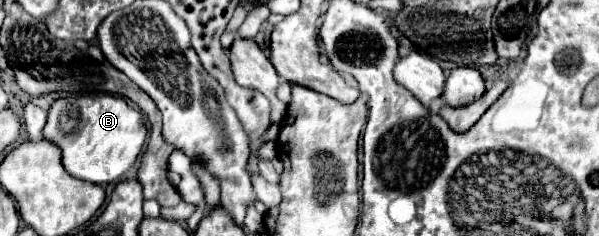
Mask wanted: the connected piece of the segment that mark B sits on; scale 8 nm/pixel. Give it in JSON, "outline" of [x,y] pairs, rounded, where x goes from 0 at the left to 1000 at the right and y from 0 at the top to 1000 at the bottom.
{"outline":[[[189,398],[98,415],[98,441],[85,449],[72,542],[72,585],[102,627],[109,720],[119,746],[155,780],[182,780],[205,746],[229,678],[242,576],[245,542],[235,483]]]}

